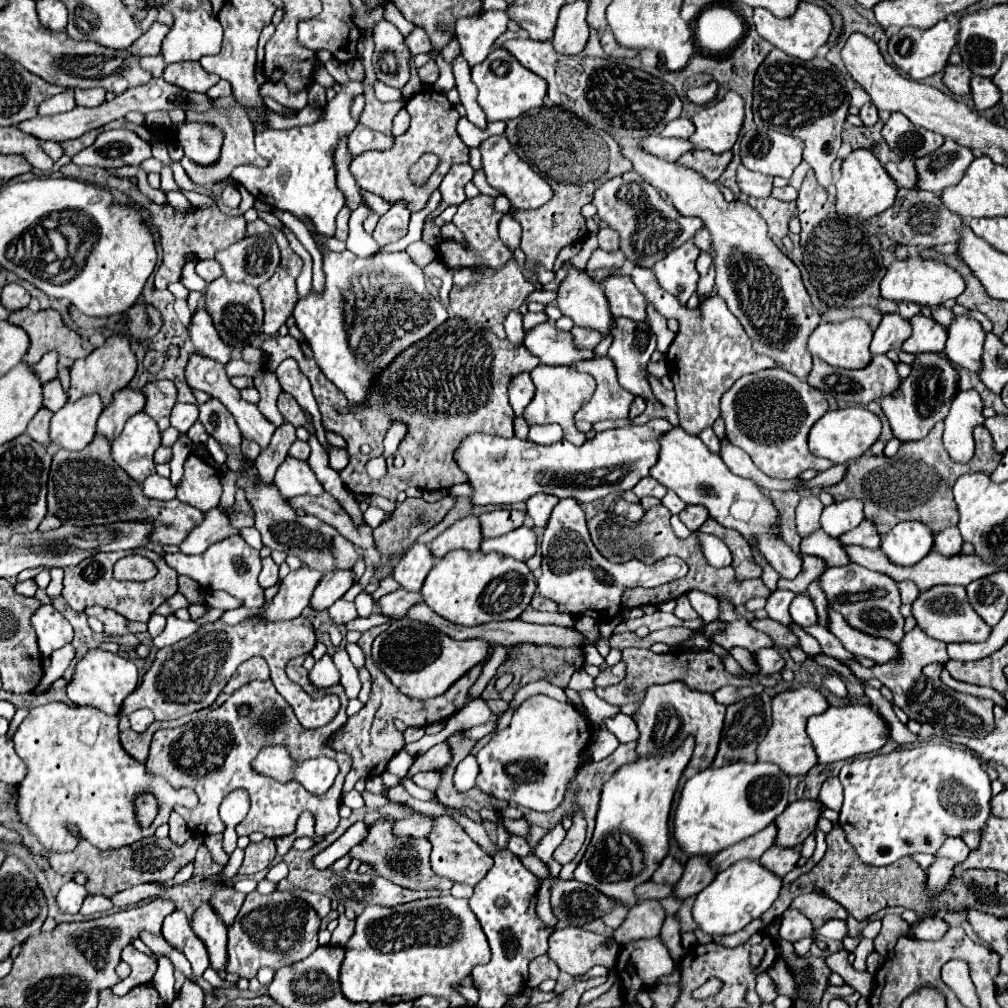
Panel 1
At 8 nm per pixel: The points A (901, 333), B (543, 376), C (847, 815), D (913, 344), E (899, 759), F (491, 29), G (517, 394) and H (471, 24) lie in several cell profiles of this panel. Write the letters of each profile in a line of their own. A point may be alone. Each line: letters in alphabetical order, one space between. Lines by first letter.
A
B
C E
D
F H
G

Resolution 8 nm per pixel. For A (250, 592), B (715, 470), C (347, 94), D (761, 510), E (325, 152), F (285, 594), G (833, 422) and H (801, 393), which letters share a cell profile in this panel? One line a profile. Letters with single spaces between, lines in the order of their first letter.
A
B D
C E
F
G
H

